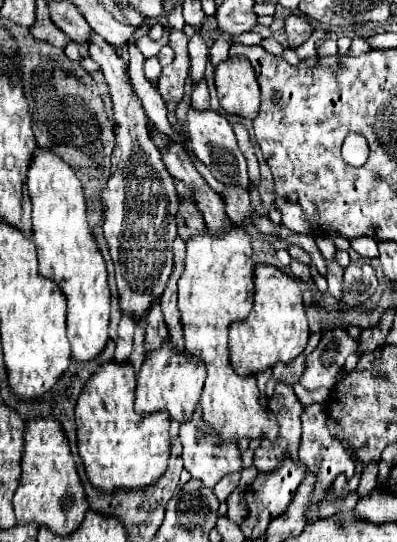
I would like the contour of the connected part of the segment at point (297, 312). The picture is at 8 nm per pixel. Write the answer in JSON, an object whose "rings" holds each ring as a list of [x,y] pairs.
{"rings":[[[258,264],[254,268],[254,304],[246,320],[234,322],[230,328],[230,354],[240,374],[258,374],[278,362],[292,362],[304,352],[310,330],[302,292],[296,280],[282,270]]]}

